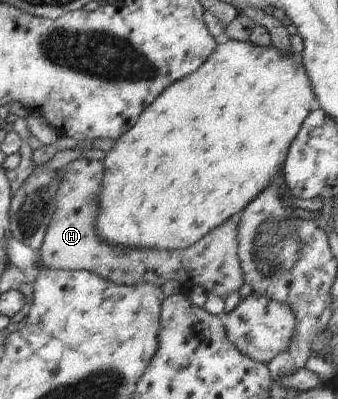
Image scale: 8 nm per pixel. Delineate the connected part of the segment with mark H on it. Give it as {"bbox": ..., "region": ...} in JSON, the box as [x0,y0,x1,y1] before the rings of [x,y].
{"bbox":[39,157,245,298],"region":[[[84,157],[71,161],[57,172],[59,185],[55,194],[55,207],[39,248],[42,264],[47,269],[62,269],[67,271],[86,271],[101,276],[117,285],[135,285],[148,283],[161,287],[168,280],[176,280],[183,286],[200,285],[208,294],[226,298],[230,293],[240,290],[245,283],[241,264],[237,255],[239,240],[237,239],[237,224],[230,218],[221,222],[212,231],[207,232],[198,242],[185,249],[139,249],[121,247],[107,243],[97,231],[95,221],[99,210],[99,192],[103,184],[105,168],[101,161],[89,160]]]}

